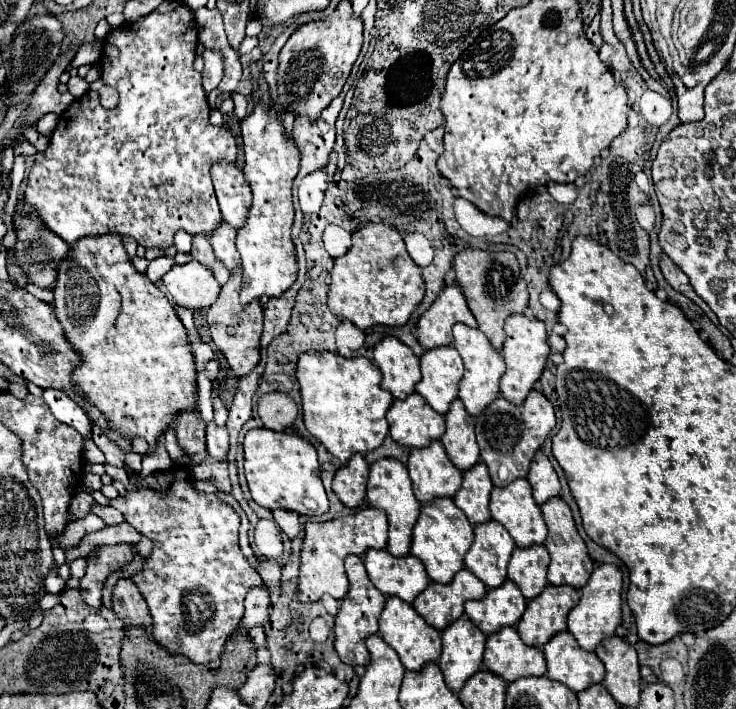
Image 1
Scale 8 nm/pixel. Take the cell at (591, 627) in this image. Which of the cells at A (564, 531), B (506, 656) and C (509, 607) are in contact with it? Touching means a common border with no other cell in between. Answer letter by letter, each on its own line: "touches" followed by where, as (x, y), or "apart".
A: touches (589, 576)
B: apart
C: apart

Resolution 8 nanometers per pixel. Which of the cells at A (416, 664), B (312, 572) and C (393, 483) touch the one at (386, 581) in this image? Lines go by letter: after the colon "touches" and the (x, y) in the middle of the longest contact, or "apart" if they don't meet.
A: touches (400, 598)
B: touches (373, 549)
C: touches (396, 556)

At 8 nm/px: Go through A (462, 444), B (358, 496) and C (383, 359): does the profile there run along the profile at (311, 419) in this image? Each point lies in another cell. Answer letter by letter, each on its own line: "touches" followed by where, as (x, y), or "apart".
A: apart
B: touches (351, 457)
C: touches (380, 381)

